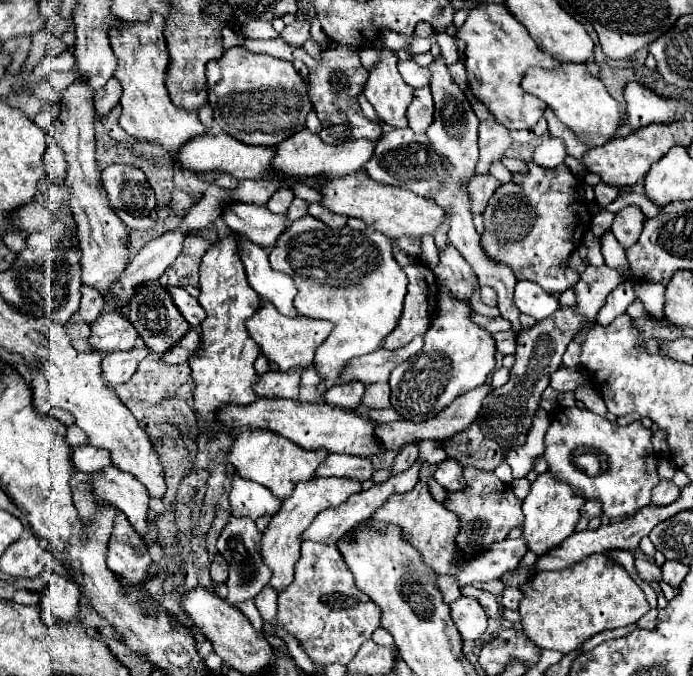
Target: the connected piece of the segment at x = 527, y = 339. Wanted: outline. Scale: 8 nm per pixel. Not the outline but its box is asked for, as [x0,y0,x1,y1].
[445,307,589,471]

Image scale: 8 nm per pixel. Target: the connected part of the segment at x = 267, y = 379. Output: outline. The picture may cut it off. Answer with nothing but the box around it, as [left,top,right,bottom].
[253,367,303,399]

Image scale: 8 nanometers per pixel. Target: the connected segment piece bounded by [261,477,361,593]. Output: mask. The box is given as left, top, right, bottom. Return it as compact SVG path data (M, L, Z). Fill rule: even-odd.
M319 477L317 481L309 481L309 485L297 485L293 489L291 497L287 497L281 505L281 509L271 517L267 529L263 531L263 541L261 541L261 557L263 563L271 569L271 579L269 587L275 591L285 591L293 579L295 579L295 563L299 559L299 549L301 549L301 537L305 529L311 525L315 515L323 509L333 509L345 503L353 493L361 491L361 483L351 481L351 479L333 479L333 477Z

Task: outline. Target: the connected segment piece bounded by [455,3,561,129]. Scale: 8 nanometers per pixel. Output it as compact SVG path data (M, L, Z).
M489 3L469 11L467 21L457 31L459 39L467 43L465 69L471 93L489 109L497 123L507 129L531 129L543 115L545 103L523 91L521 79L529 67L557 69L561 63L549 57L545 51L533 45L527 29L513 17L513 13L503 3Z

